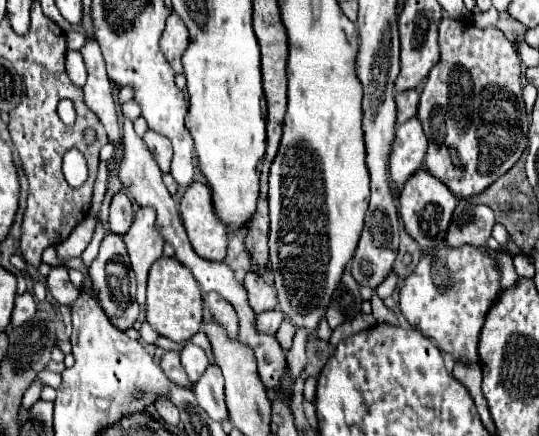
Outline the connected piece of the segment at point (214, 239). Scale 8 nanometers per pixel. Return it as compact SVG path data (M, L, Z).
M192 182L186 188L180 200L180 214L196 254L206 260L224 260L228 234L212 212L212 196L206 184Z

